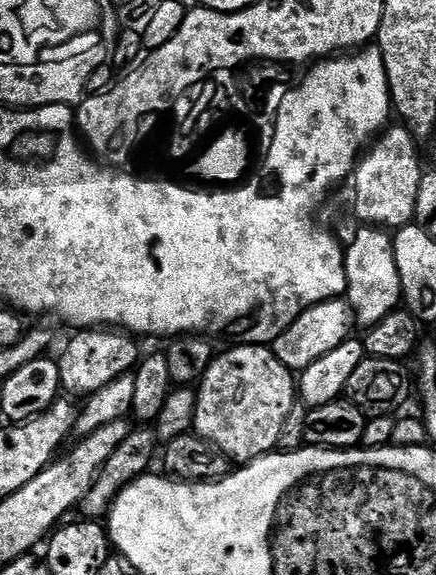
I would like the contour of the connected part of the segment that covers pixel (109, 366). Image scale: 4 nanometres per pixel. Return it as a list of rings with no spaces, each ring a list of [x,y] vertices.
[[[81,328],[65,346],[57,362],[61,390],[66,395],[90,396],[113,379],[126,375],[139,361],[137,346],[128,333],[117,328]]]

